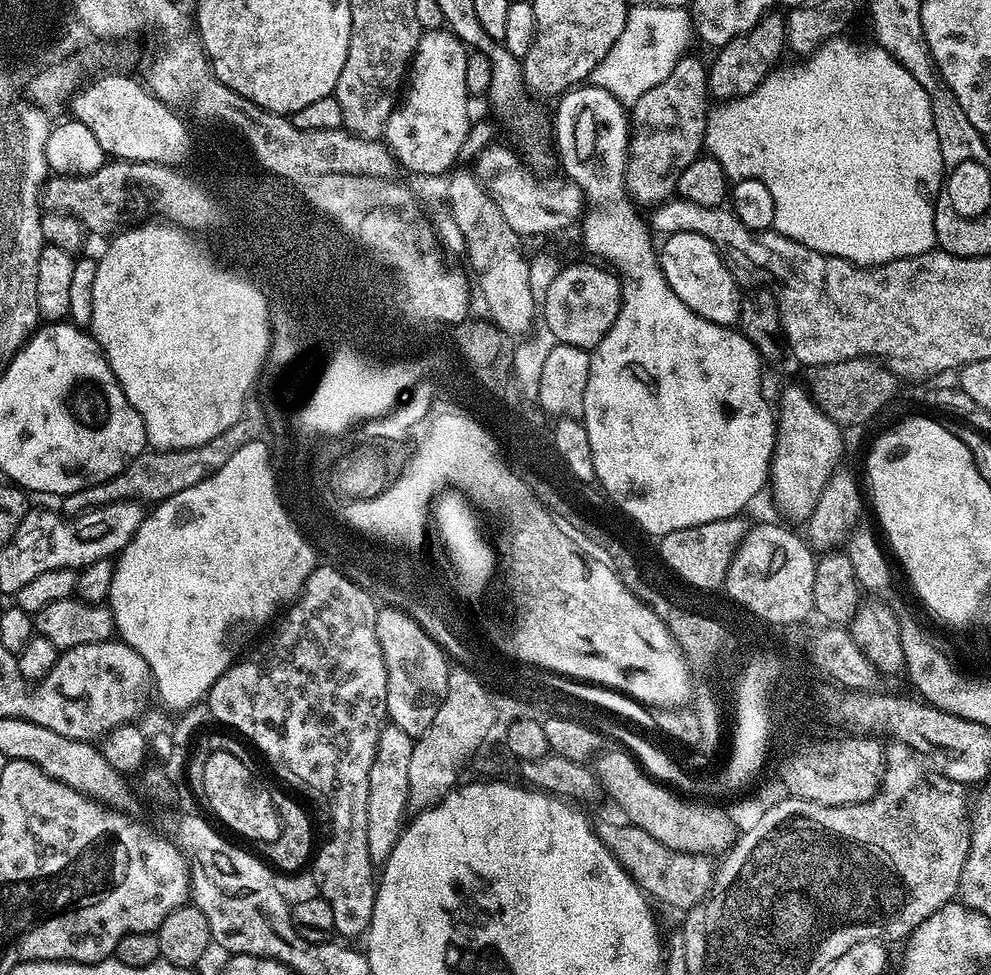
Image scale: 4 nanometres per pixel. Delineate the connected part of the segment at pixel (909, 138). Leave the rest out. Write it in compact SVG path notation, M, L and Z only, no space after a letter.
M829 38L819 45L801 64L789 68L777 67L752 92L744 96L725 99L708 113L708 125L704 135L707 155L713 156L722 166L729 181L757 180L770 190L774 198L774 222L772 228L786 238L794 238L827 256L837 256L852 264L871 266L885 264L903 256L917 256L931 252L936 242L936 197L940 195L940 185L944 182L944 159L938 146L938 134L934 130L934 114L930 114L928 92L922 90L918 82L886 50L875 46L867 48L852 40Z

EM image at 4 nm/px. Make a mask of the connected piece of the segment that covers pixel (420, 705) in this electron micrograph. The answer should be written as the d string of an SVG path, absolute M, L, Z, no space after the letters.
M390 606L384 609L377 613L375 633L386 662L389 717L393 725L415 738L432 725L434 714L445 698L450 662L444 649L406 612Z

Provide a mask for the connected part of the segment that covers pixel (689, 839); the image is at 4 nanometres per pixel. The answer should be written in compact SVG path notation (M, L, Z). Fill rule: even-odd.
M627 750L601 751L594 760L594 771L601 789L624 811L623 819L640 827L670 850L713 854L733 847L738 828L716 802L685 798L644 771L639 761ZM596 762L596 764L595 764ZM733 839L733 840L732 840ZM724 848L724 849L723 849Z

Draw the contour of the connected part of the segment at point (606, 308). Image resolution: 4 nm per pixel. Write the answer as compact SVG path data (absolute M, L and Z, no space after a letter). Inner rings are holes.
M565 263L542 300L543 327L551 330L559 343L585 350L596 348L618 316L621 279L615 271L596 264Z

